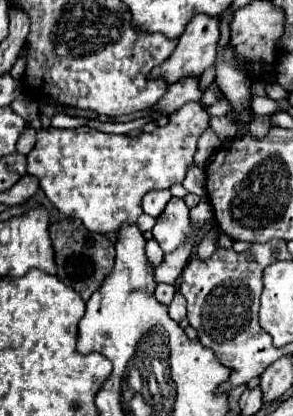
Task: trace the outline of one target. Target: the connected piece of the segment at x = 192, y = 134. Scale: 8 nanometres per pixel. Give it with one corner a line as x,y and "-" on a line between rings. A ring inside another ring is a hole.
187,102
177,112
171,114
171,122
163,128
157,128
151,134
129,136
129,134
105,134
95,128
41,128
37,130
37,144
27,154
27,174
37,176
41,190
47,194
51,204
65,216
77,218
85,224
87,230
109,234
119,232
125,224
135,224
141,210
141,198
155,188
171,188
173,184
183,182
187,168
193,162
197,150
197,138
209,126
209,114
199,102

